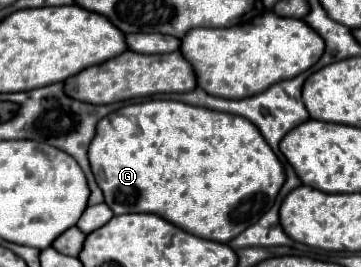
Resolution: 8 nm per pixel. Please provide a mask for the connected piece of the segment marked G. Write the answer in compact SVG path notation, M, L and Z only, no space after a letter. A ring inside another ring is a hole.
M153 99L113 111L97 123L97 135L89 145L87 157L105 203L115 215L153 213L191 235L209 241L213 239L217 243L229 243L247 229L247 225L259 221L259 217L271 209L281 185L285 183L279 159L251 121L181 101Z

